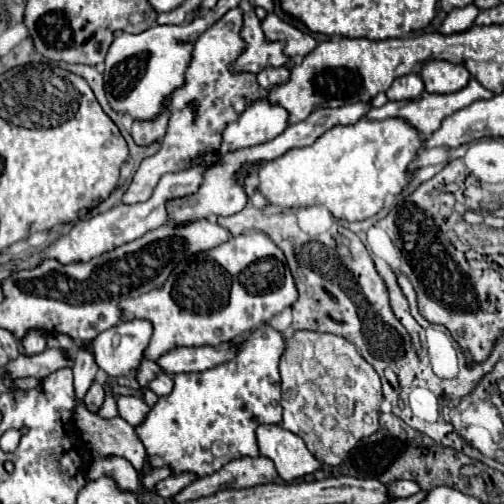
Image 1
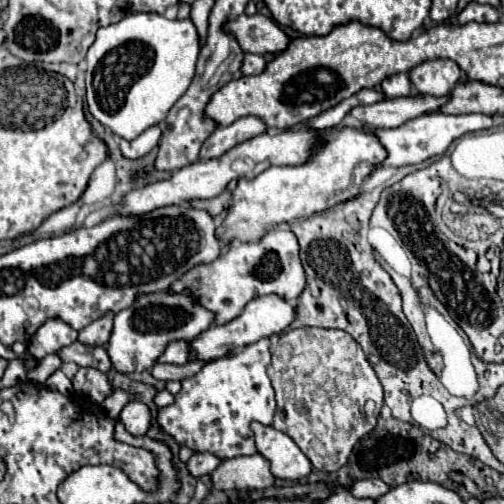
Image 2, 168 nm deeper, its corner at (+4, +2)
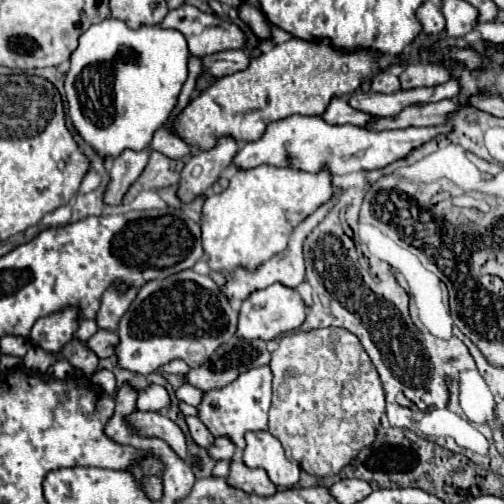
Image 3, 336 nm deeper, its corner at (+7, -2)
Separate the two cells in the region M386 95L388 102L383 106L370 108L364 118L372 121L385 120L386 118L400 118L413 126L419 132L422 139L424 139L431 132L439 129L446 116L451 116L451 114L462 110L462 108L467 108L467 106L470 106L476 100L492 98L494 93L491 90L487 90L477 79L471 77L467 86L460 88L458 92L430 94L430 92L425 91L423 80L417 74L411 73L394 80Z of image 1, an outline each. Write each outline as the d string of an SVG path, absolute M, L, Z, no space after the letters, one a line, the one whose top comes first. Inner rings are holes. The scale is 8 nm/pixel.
M406 74L394 80L389 90L387 90L387 99L393 101L415 99L425 91L423 80L415 74Z
M471 77L465 88L460 88L458 92L452 92L448 94L430 94L430 92L424 91L419 97L415 99L393 101L388 100L383 106L372 107L364 118L372 121L385 120L386 118L400 118L405 120L407 124L413 126L417 132L419 132L422 139L427 138L431 132L439 129L443 119L446 116L451 116L455 112L467 108L476 100L489 99L494 96L491 90L487 90L477 79Z

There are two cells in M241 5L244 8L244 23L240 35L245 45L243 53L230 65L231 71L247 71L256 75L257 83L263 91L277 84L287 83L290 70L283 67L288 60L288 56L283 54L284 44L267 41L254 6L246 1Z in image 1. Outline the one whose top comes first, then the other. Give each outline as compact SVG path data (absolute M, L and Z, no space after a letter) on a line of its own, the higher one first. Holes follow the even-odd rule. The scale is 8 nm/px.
M243 1L244 8L243 27L240 29L241 38L245 43L243 53L236 57L236 61L230 65L232 72L247 71L252 75L267 67L283 67L288 56L283 54L284 44L281 42L267 41L263 35L260 19L254 11L254 6Z
M267 67L258 72L256 79L257 83L260 85L260 89L265 91L277 84L287 83L289 76L290 70L286 67Z

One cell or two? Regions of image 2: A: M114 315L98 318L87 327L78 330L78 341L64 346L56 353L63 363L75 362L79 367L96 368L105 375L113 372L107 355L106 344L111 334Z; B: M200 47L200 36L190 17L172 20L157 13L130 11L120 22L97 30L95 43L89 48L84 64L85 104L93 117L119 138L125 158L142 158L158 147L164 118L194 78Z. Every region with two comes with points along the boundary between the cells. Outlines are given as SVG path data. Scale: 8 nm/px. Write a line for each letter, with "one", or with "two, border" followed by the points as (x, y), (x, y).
A: two, border (77, 341), (85, 345), (102, 345), (105, 347)
B: two, border (160, 126), (158, 124), (151, 125), (132, 139), (119, 139)

